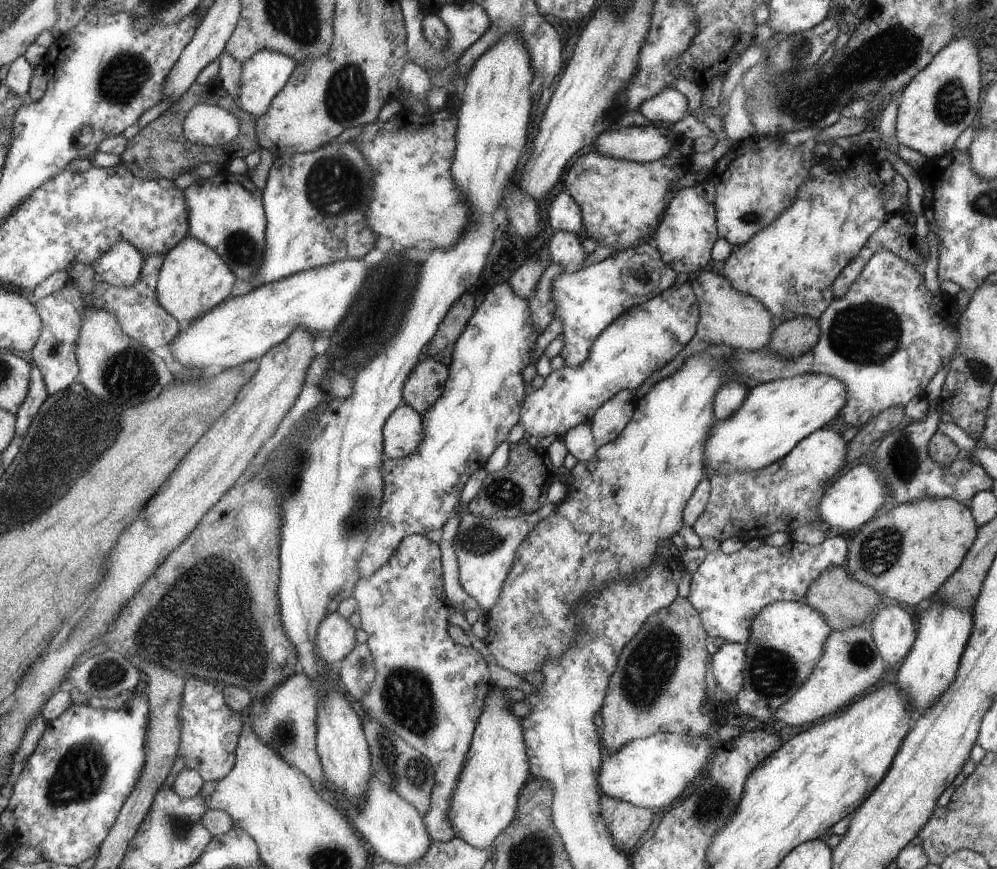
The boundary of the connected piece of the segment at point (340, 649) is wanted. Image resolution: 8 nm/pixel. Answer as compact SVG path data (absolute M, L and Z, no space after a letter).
M339 611L328 615L322 623L316 637L316 650L325 664L332 664L346 659L355 650L356 630L348 624L346 617Z

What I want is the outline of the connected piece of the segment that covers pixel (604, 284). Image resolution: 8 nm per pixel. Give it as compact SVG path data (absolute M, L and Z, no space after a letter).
M654 242L616 252L598 264L571 273L564 272L553 280L553 299L555 300L555 316L560 317L564 323L562 335L565 345L559 352L569 367L579 367L591 354L592 345L598 336L615 322L619 316L626 314L631 308L638 307L642 303L662 294L668 287L674 287L681 281L681 276L668 265Z

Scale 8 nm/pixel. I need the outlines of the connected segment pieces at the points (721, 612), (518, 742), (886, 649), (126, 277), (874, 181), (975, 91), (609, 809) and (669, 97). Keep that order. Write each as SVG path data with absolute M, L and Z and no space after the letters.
M842 536L827 538L818 546L788 542L781 547L762 545L757 550L742 547L731 555L720 549L708 553L692 574L688 600L695 605L708 636L725 643L748 644L752 621L769 604L801 602L810 586L831 567L844 566L848 542Z
M492 687L492 696L488 696L488 708L484 709L484 720L480 720L480 728L475 728L474 738L471 740L471 748L468 751L468 758L464 765L464 776L459 776L460 784L456 785L455 794L452 795L451 800L451 823L455 829L455 836L460 837L464 842L467 842L470 846L477 849L490 849L492 848L495 840L502 834L508 826L510 826L512 820L515 819L515 812L518 810L518 800L520 791L523 790L527 782L532 777L530 757L527 755L526 737L524 734L523 720L516 716L516 713L511 709L510 695L508 695L508 689L498 687Z
M884 604L869 627L875 645L888 662L888 666L902 664L915 644L914 618L900 606Z
M121 240L92 266L100 280L116 287L132 287L140 278L145 257L133 244Z
M857 149L856 151L847 151L840 160L832 159L830 156L825 156L816 163L815 167L811 168L810 179L806 180L804 184L799 188L799 192L796 195L794 202L778 219L774 220L770 226L767 226L764 230L757 232L745 245L739 246L736 252L731 252L728 258L725 260L723 276L727 277L736 290L741 293L747 293L750 296L756 297L768 308L771 316L779 318L781 321L792 320L793 316L797 315L810 315L815 319L818 319L828 307L834 302L834 282L840 274L842 274L844 267L855 258L856 255L862 250L862 248L869 242L872 235L882 226L882 223L888 221L888 214L885 208L882 206L882 201L879 192L883 189L884 182L878 176L879 164L873 159L870 149Z
M959 36L952 39L932 62L906 85L897 99L899 109L895 135L899 144L918 151L926 160L946 156L955 147L956 138L974 122L980 110L980 88L980 58L972 38Z
M611 796L602 798L602 815L615 843L630 853L654 822L654 812Z
M664 89L637 108L648 120L659 126L678 122L688 111L686 97L677 89Z

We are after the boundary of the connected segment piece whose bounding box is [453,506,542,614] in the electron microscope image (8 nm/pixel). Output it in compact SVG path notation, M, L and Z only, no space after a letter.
M456 507L460 517L458 532L454 535L453 547L459 564L459 581L462 588L473 596L483 608L482 612L490 611L499 600L512 566L517 559L518 548L531 532L542 522L537 512L509 519L500 517L484 519L474 516L466 507Z

